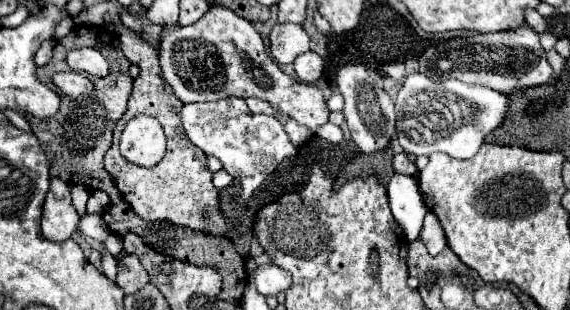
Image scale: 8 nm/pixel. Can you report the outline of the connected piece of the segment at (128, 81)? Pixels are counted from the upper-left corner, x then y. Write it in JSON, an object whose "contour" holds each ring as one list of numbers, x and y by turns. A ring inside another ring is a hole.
{"contour":[[75,26,65,38,55,42,51,62,37,70,39,80,61,96,61,108,53,116,53,120,43,120,43,124,39,124,37,120,29,122,35,136,39,138,41,146,45,148,45,152,51,160,51,170,49,170,51,176,61,178,71,186,83,184,85,188,91,188,91,190,105,190,111,198,111,204,119,202,121,198,119,198,119,190,117,188,113,190,115,184,113,184,111,176,107,174,107,170,103,168,103,156,105,156,107,148,111,146,111,132,113,132,117,120,125,114,127,100,129,100,129,94,133,90,133,78,129,76,129,66,131,66,131,62,123,56,121,42,115,34,103,32,103,30,99,30,99,26],[79,46,97,48,103,54,103,58,109,62,109,74,103,78,91,78,95,88,85,98,73,100,73,98,65,96,53,84,51,76,67,70,67,52,71,48,79,48]]}

